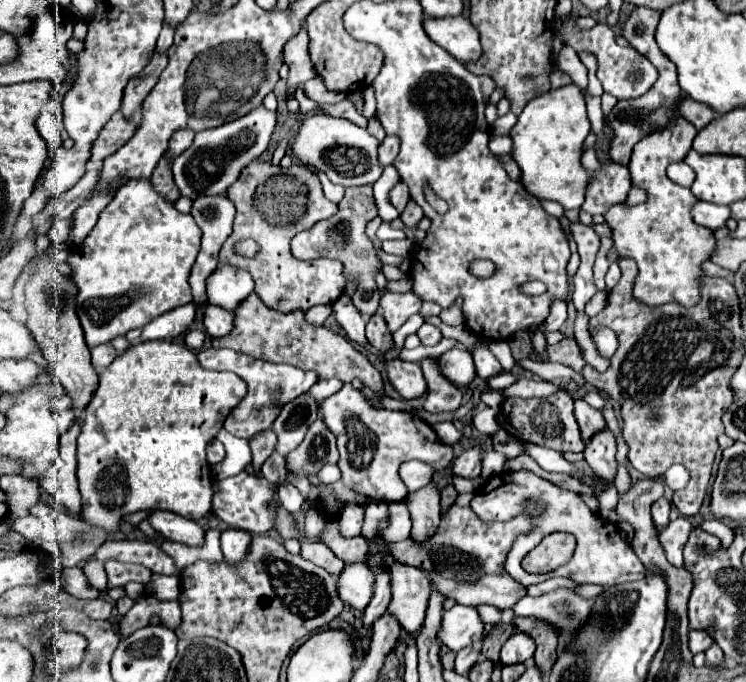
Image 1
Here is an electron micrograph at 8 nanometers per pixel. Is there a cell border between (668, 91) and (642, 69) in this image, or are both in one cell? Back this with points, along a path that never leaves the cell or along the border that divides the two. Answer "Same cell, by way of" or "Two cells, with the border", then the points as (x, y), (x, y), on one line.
Two cells, with the border (618, 101), (637, 99), (645, 95), (659, 77), (656, 66), (637, 49), (630, 46)

